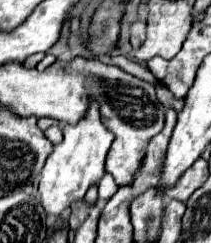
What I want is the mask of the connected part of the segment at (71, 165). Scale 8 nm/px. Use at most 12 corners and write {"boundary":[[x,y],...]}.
{"boundary":[[90,99],[40,173],[40,203],[60,217],[102,179],[114,141]]}

